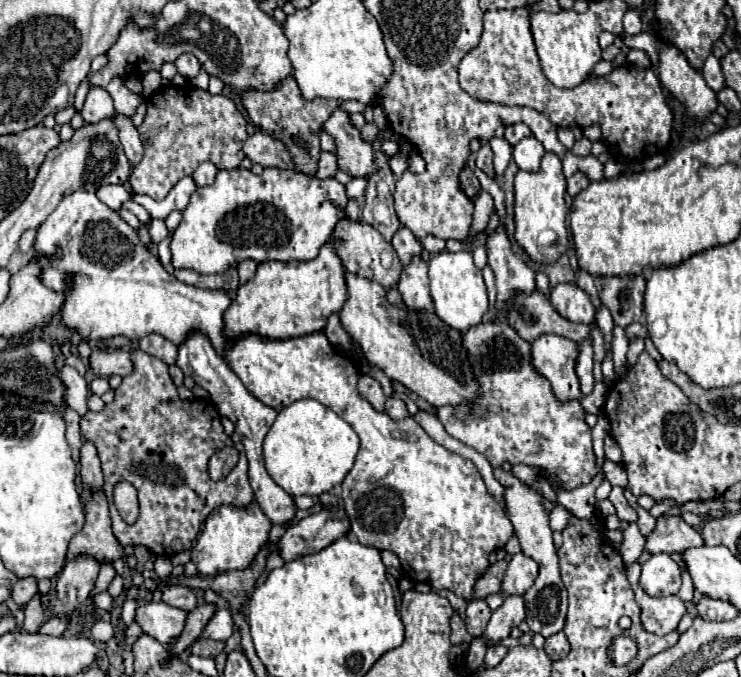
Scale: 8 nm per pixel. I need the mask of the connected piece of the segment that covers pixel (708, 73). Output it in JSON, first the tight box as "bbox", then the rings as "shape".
{"bbox":[700,54,724,92],"shape":[[[714,54],[708,56],[708,60],[704,62],[704,68],[702,68],[700,74],[704,76],[706,84],[708,84],[714,92],[718,92],[718,90],[724,86],[724,76],[722,76],[722,70],[720,70],[720,62],[716,60]]]}

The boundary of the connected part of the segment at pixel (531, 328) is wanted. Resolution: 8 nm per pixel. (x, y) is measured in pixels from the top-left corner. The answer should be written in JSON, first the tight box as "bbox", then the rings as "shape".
{"bbox":[506,288,590,342],"shape":[[[536,288],[528,296],[516,296],[512,308],[508,308],[506,322],[528,342],[536,340],[540,334],[558,334],[574,342],[588,338],[590,324],[574,324],[562,318],[550,304],[550,298]]]}

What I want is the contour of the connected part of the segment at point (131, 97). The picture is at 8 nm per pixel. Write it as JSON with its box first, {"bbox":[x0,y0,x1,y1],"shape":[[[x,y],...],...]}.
{"bbox":[106,76,142,116],"shape":[[[114,76],[114,78],[110,80],[110,84],[106,86],[106,92],[112,96],[116,112],[126,114],[126,116],[132,116],[134,110],[136,110],[136,106],[142,102],[142,98],[136,96],[136,94],[132,94],[118,76]]]}

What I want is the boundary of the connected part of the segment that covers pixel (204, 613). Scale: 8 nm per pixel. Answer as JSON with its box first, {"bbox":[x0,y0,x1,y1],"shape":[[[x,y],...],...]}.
{"bbox":[168,604,216,656],"shape":[[[202,604],[202,606],[194,608],[192,612],[188,612],[184,632],[168,646],[168,652],[172,652],[172,656],[178,656],[180,652],[184,652],[200,636],[200,632],[204,630],[206,622],[212,618],[214,610],[216,610],[214,604]]]}

